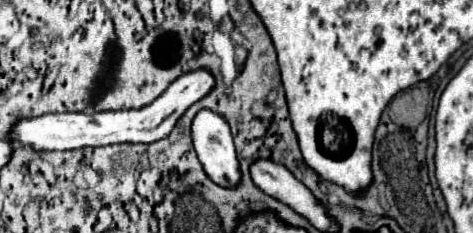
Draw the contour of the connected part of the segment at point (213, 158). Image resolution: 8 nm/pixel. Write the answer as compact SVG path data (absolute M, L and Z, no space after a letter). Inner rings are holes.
M203 109L193 119L193 145L207 177L219 187L237 187L241 169L227 121Z

